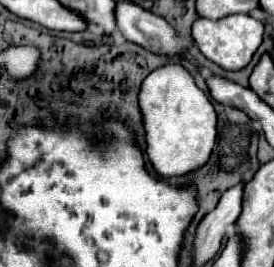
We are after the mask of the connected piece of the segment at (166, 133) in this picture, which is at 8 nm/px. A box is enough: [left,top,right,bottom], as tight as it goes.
[139,64,217,178]

